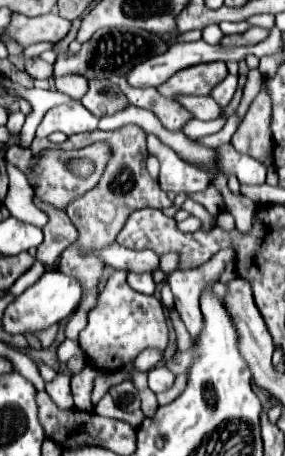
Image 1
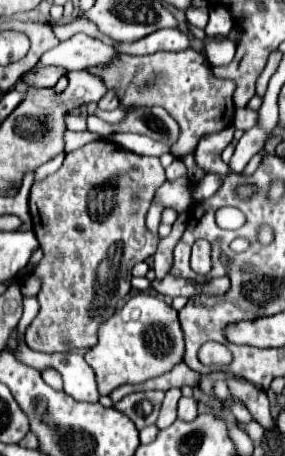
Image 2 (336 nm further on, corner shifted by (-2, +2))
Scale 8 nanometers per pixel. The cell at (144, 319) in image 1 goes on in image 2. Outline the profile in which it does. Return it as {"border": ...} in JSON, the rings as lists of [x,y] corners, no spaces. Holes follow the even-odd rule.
{"border":[[[138,293],[126,301],[122,309],[118,309],[110,319],[106,319],[98,329],[98,343],[90,351],[86,351],[84,359],[96,373],[96,385],[100,395],[110,395],[116,387],[126,383],[142,383],[144,379],[152,379],[170,371],[184,357],[184,335],[178,323],[178,313],[160,297]]]}

